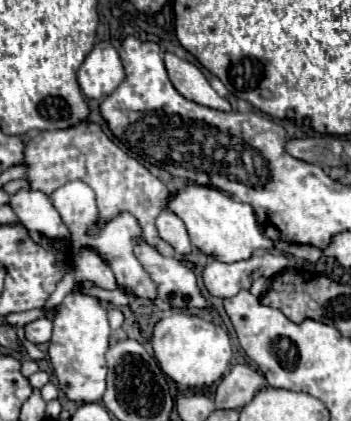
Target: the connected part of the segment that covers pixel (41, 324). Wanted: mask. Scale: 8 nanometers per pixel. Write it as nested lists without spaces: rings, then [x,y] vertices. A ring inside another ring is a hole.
[[[45,317],[37,319],[37,321],[23,327],[25,329],[25,339],[35,343],[35,345],[43,345],[43,343],[47,343],[51,339],[51,327],[53,325],[51,325],[49,319],[45,319]]]

